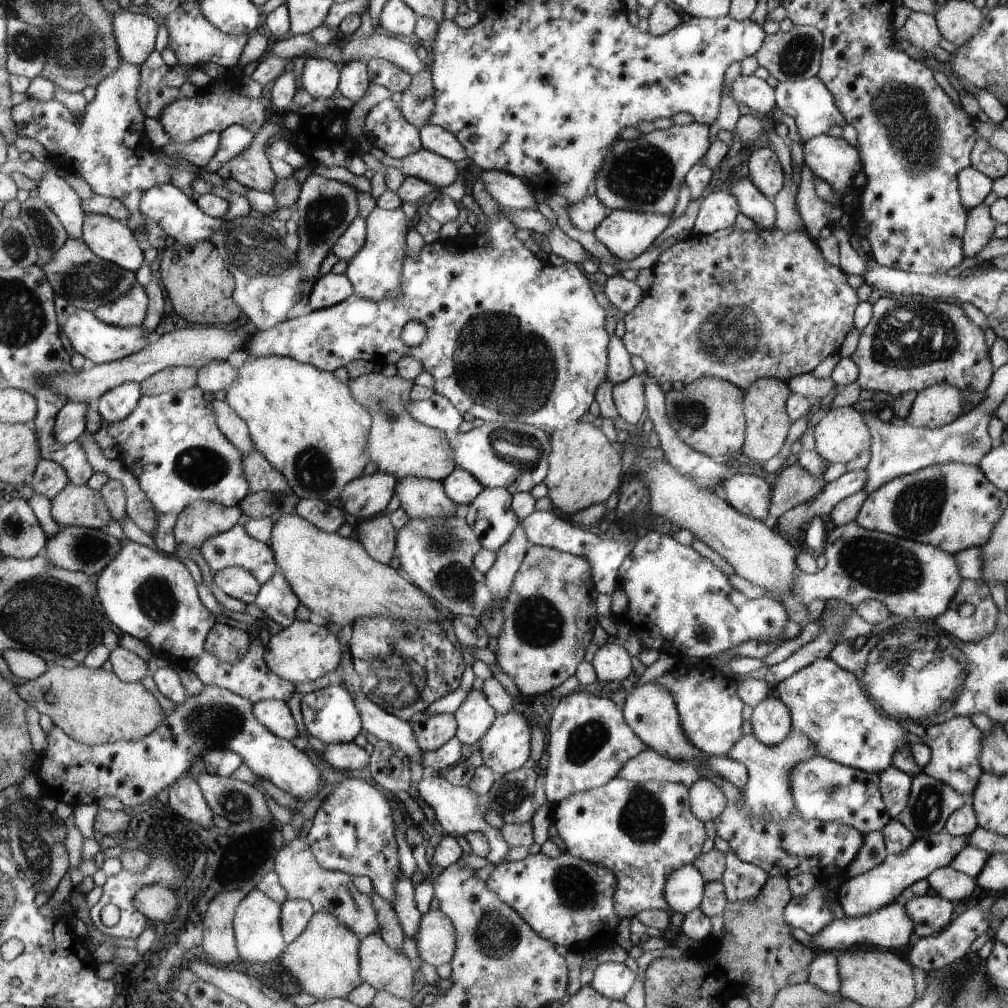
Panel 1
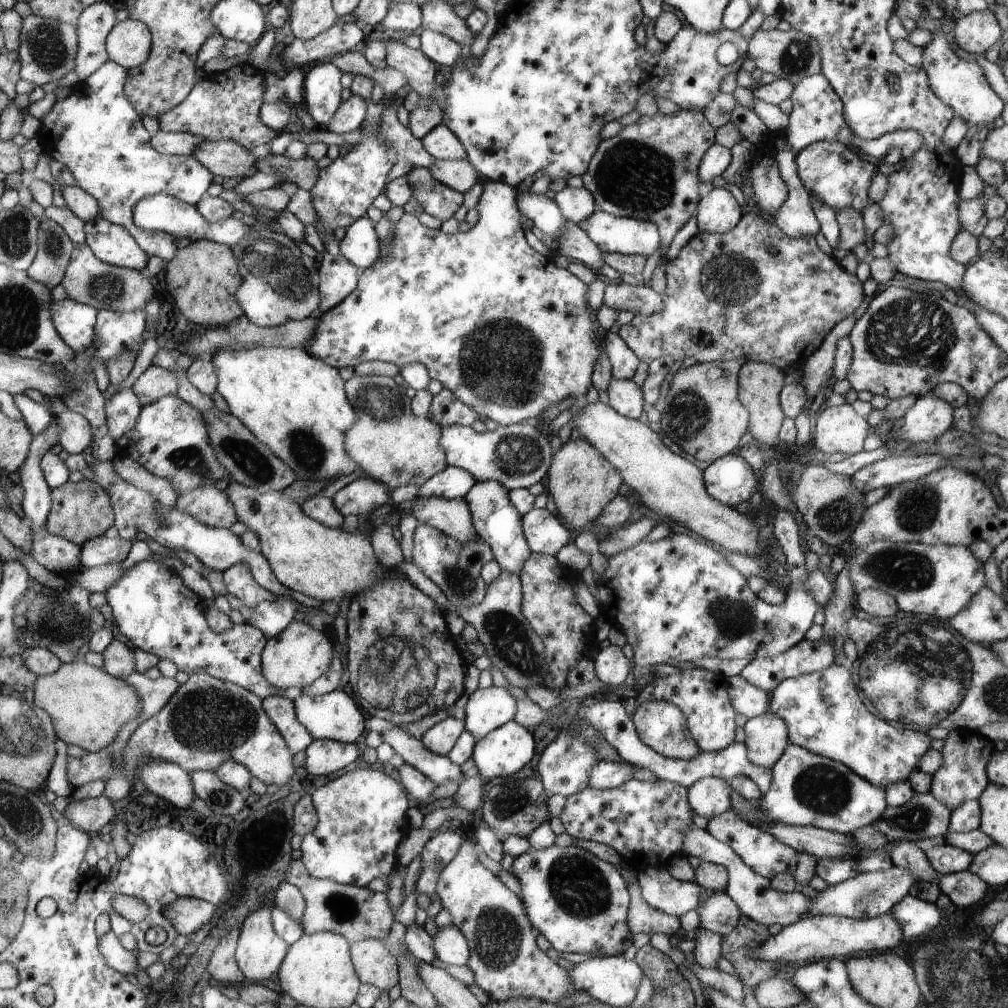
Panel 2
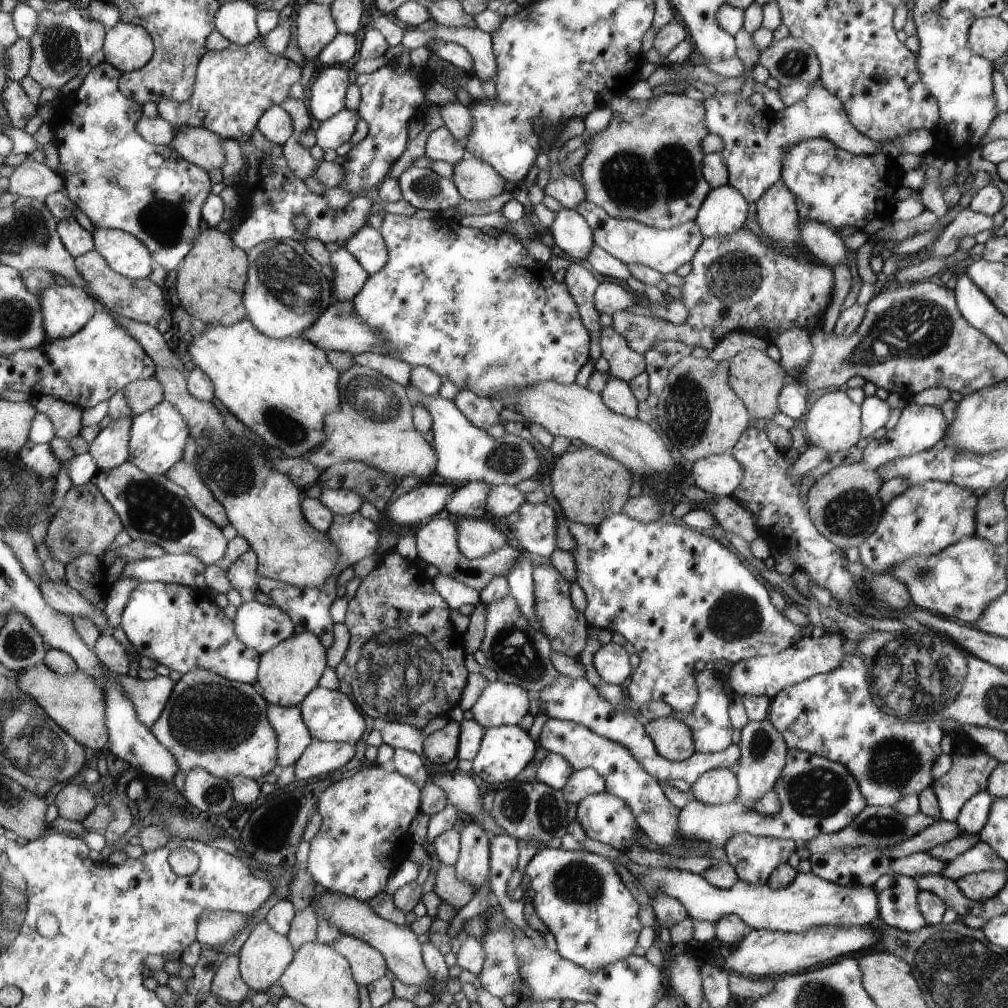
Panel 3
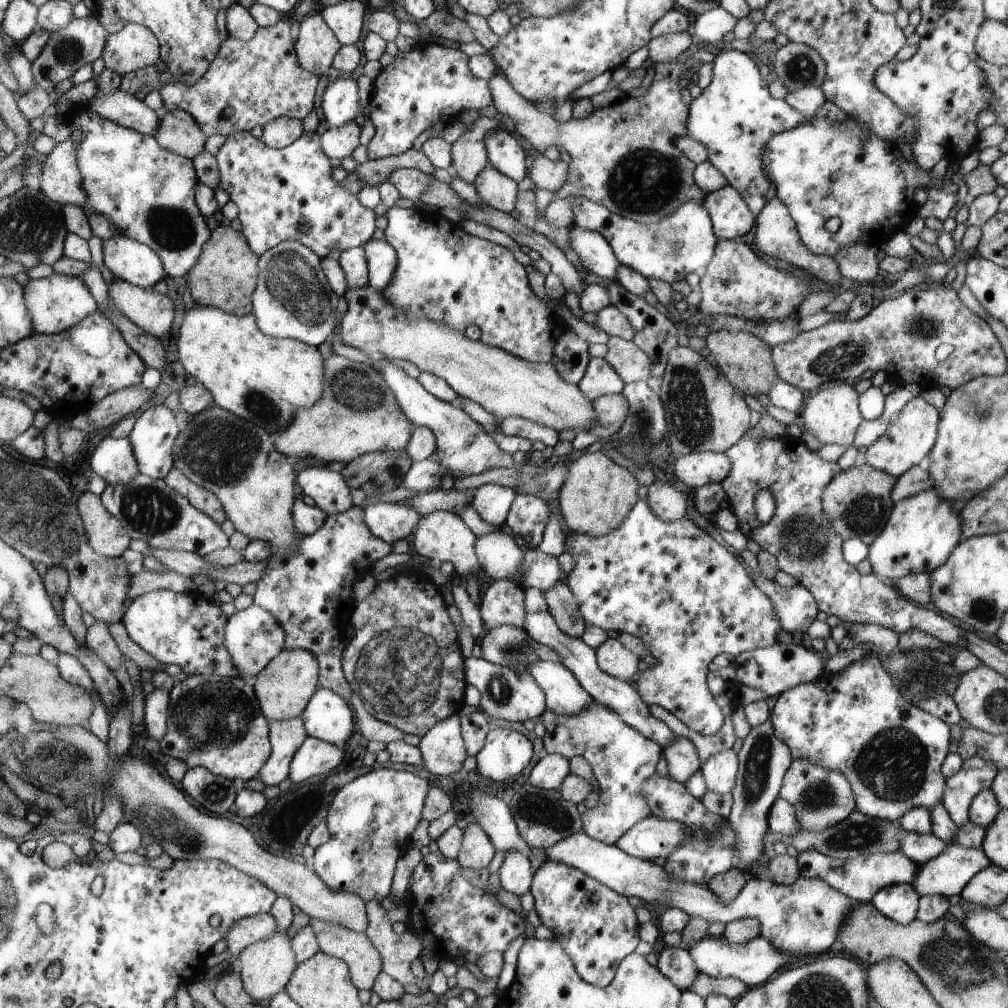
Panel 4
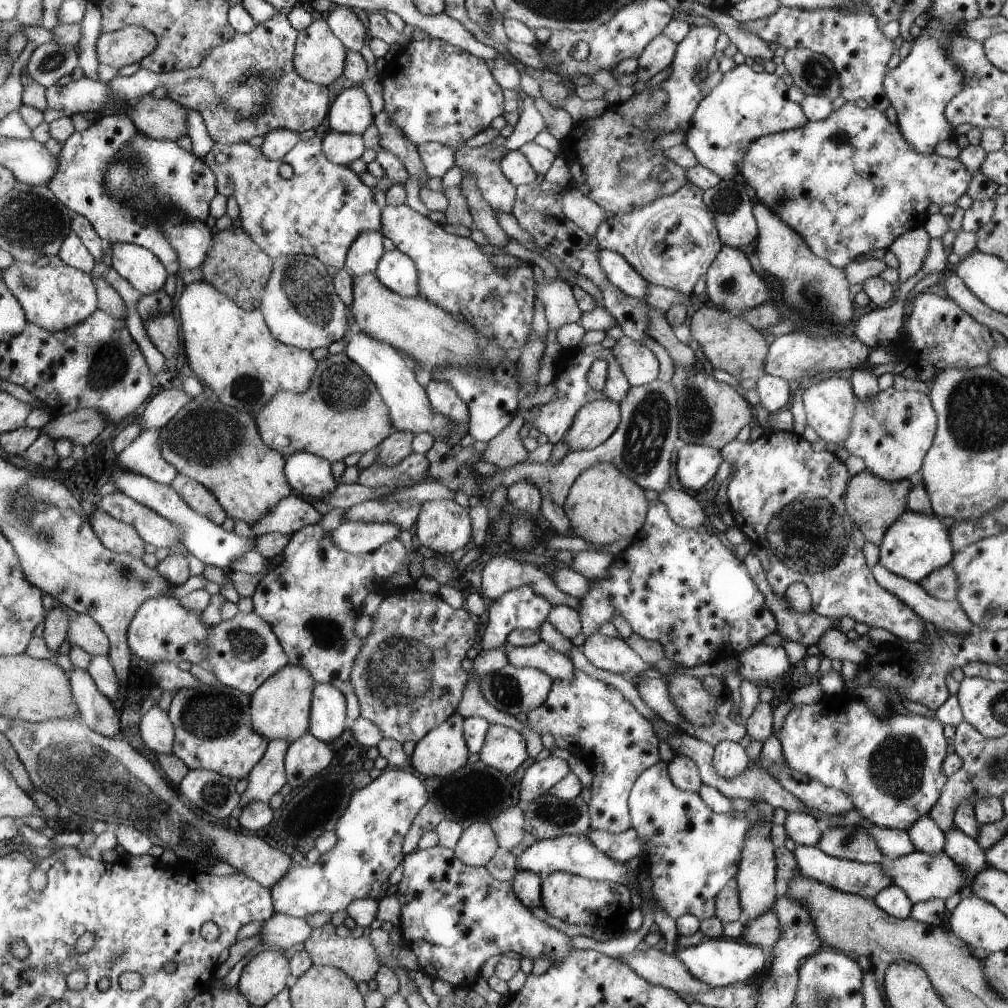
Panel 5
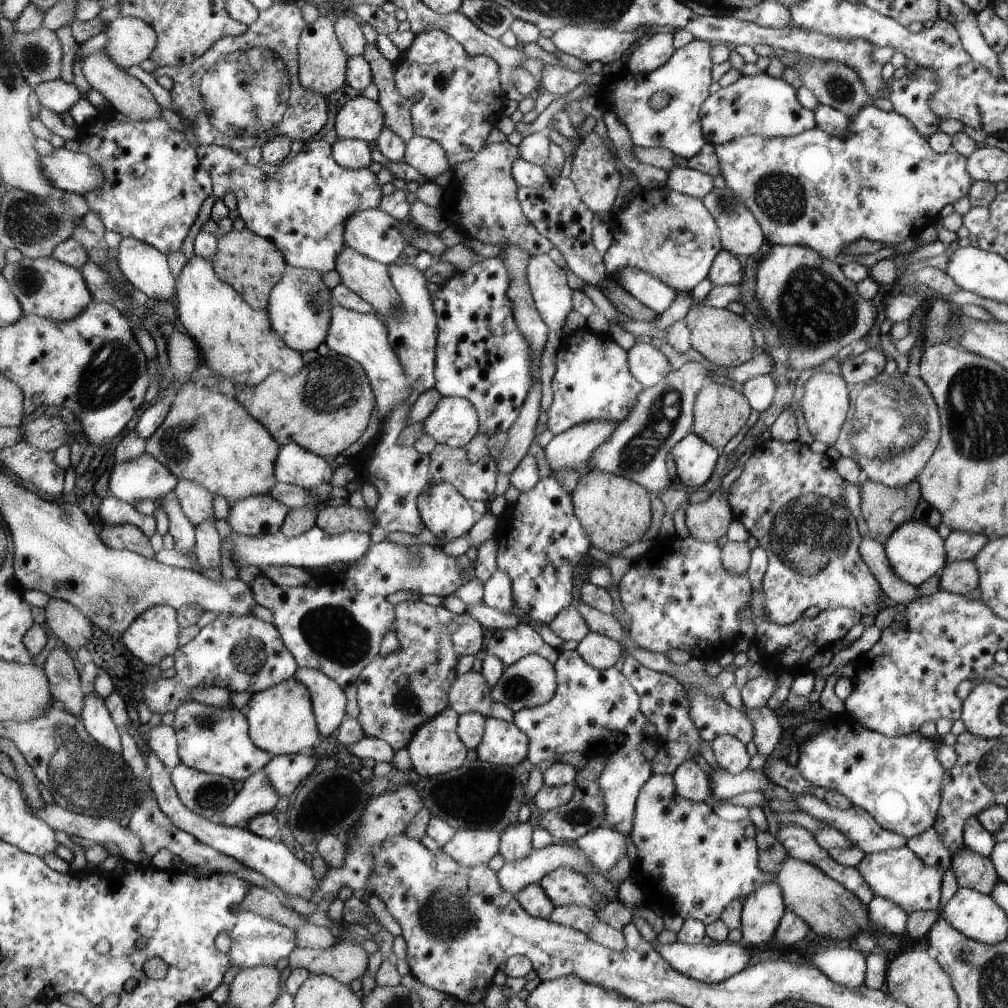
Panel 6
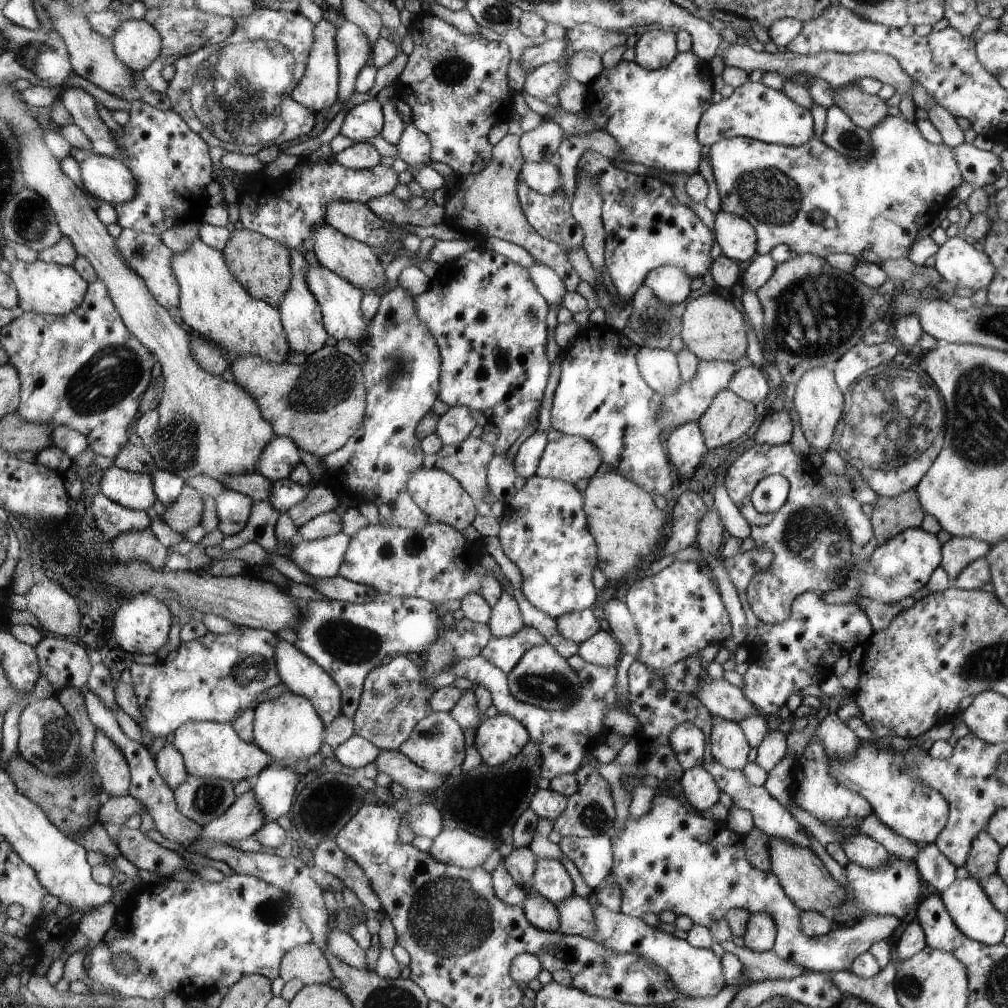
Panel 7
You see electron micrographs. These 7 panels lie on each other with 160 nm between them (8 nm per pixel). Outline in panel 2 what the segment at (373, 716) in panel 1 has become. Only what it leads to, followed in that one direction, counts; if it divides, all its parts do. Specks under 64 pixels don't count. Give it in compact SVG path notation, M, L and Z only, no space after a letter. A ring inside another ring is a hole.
M370 716L368 730L376 730L384 743L393 746L400 762L417 768L424 776L434 779L437 784L445 780L457 780L460 784L466 777L446 755L433 753L419 738L403 731L386 719Z

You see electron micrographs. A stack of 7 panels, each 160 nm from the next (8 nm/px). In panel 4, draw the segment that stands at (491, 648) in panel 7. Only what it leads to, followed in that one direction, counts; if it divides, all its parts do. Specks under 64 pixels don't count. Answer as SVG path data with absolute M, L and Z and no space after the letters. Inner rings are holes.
M540 659L529 667L528 672L546 692L547 710L570 717L593 702L591 695L562 663Z

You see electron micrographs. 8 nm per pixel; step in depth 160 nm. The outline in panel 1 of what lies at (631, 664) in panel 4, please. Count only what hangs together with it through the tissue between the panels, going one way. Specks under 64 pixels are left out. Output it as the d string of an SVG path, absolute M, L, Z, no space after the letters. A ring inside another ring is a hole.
M607 641L594 655L591 663L597 674L597 679L602 682L616 682L624 680L632 672L632 658L622 645L616 641Z

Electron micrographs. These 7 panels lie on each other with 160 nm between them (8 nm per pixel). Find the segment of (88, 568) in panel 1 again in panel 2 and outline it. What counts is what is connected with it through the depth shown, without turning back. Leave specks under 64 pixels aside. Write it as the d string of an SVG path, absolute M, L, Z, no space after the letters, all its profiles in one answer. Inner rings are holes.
M100 535L89 538L82 546L79 554L79 562L85 567L97 567L112 563L121 563L131 550L130 540L122 537L110 538Z

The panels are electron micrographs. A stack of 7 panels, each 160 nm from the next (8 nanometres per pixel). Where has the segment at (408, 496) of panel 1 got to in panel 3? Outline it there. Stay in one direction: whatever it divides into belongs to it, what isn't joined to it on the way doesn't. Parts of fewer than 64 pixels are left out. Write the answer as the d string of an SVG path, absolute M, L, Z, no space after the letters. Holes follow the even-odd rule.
M459 518L459 547L469 559L484 557L509 545L507 536L489 521Z

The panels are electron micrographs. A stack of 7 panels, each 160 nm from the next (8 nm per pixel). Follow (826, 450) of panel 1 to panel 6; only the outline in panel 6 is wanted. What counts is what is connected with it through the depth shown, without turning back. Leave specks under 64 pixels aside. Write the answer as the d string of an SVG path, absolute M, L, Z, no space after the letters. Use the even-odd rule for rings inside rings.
M815 371L803 386L805 393L800 403L805 416L806 427L814 440L824 442L826 446L832 446L839 437L846 415L850 414L850 386L841 374L825 371Z

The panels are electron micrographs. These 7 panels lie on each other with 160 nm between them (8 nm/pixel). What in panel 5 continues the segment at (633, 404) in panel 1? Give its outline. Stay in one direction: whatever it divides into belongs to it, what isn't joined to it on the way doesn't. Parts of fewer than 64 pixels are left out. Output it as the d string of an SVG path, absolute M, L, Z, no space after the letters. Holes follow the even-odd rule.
M596 399L590 401L576 414L574 424L563 436L564 442L568 443L569 452L599 447L604 441L615 433L615 430L622 424L622 407L615 400Z

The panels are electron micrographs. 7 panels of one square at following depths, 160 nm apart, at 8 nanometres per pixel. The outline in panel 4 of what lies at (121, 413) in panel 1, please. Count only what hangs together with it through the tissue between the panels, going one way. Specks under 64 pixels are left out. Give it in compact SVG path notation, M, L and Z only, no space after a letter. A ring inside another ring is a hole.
M104 437L89 456L89 465L108 485L120 484L140 473L128 437Z

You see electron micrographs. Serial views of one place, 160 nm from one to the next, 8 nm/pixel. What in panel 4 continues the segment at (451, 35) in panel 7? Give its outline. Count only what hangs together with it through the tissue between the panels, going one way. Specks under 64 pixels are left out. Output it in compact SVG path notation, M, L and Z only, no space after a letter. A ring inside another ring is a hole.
M418 42L410 52L398 53L395 61L382 68L382 72L373 81L372 97L367 102L372 110L366 118L372 121L376 134L366 146L369 161L403 154L412 149L414 140L433 125L458 120L464 111L480 111L494 104L490 84L471 71L470 58L459 49L447 48L436 42Z

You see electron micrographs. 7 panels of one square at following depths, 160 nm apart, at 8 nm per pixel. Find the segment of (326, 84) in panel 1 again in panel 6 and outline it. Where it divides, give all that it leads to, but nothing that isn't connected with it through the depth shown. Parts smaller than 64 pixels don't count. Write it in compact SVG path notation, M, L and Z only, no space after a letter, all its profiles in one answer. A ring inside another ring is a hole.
M357 95L338 110L333 128L341 139L362 139L370 143L378 140L385 124L382 107Z

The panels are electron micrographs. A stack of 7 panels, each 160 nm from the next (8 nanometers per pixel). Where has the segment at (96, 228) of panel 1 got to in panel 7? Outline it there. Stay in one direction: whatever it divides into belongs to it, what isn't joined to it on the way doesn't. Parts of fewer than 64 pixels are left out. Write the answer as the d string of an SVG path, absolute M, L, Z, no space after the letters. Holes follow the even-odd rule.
M123 229L115 242L128 266L143 279L156 302L169 312L175 313L180 306L182 288L171 264L172 252L162 243L160 235Z

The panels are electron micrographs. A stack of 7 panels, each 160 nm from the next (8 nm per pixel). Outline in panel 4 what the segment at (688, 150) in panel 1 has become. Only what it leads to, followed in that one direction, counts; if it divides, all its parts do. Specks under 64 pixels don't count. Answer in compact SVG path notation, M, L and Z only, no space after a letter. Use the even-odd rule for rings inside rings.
M690 60L658 63L654 66L656 76L646 96L627 96L611 106L594 109L588 118L572 118L567 122L558 122L553 116L543 114L519 96L501 71L487 82L496 110L512 119L516 131L536 151L544 155L547 148L554 146L572 157L569 180L558 196L583 197L607 207L614 215L652 225L675 214L683 203L698 200L704 204L707 197L695 182L697 164L678 148L678 140L690 134L690 107L681 97L679 86L681 75L690 70L690 66Z

